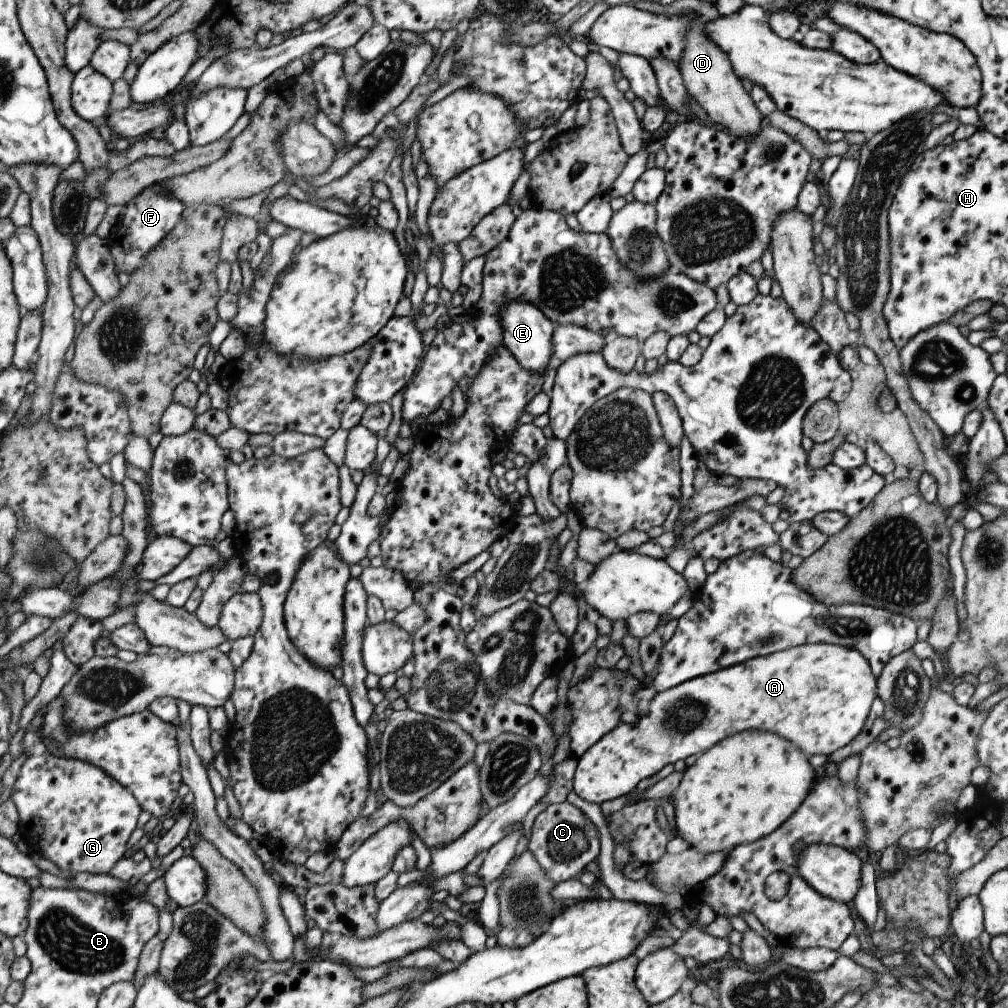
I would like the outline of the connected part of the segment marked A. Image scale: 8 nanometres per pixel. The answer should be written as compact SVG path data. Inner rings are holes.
M819 643L799 645L773 652L769 656L747 659L745 662L683 681L673 688L655 692L647 714L640 715L633 723L620 722L576 758L572 789L584 801L600 805L633 792L638 782L659 772L663 766L683 761L691 754L704 753L717 740L723 740L743 730L773 732L797 746L803 754L821 754L828 757L859 734L875 697L876 678L862 654L853 649Z

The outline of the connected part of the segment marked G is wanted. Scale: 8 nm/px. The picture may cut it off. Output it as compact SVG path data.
M36 712L26 726L24 748L30 757L23 765L11 794L11 799L21 812L21 820L28 822L30 826L29 850L48 858L63 872L71 870L75 873L105 874L126 853L127 838L133 832L137 816L141 812L139 803L127 787L111 778L101 767L79 759L60 758L51 754L39 738L39 734L43 734L44 719Z

